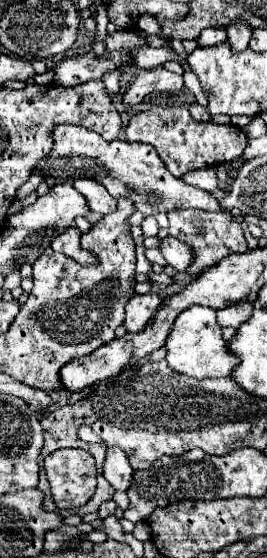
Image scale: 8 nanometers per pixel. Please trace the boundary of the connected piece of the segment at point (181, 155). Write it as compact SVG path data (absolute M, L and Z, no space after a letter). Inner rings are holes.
M152 105L150 111L138 113L130 119L126 127L126 139L136 143L148 143L162 157L166 169L182 177L188 171L214 167L218 163L226 163L236 159L246 147L246 135L234 125L218 125L218 123L200 123L192 119L190 111L184 105Z

